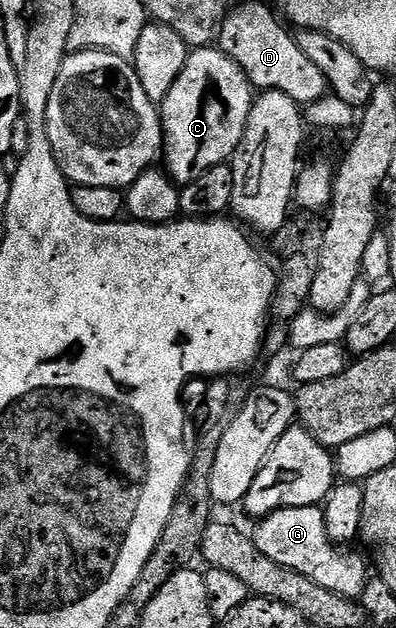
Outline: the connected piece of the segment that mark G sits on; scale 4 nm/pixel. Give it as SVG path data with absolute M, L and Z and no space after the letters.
M304 505L275 509L260 518L256 525L257 530L252 530L251 536L255 547L259 547L267 559L275 559L275 563L311 579L311 583L319 583L319 587L327 587L327 591L335 595L360 598L365 589L365 561L357 553L348 553L348 548L333 544L327 535L324 508Z

